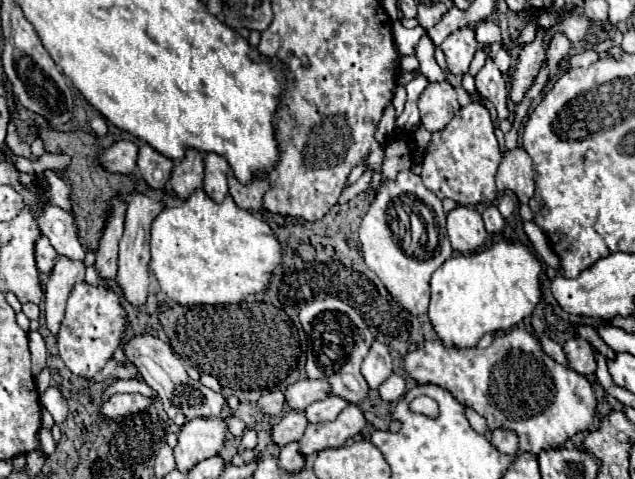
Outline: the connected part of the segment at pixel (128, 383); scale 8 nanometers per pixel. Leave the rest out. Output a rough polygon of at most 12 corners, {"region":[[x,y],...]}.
{"region":[[114,380],[102,390],[102,398],[116,393],[141,393],[155,402],[158,394],[147,383]]}

